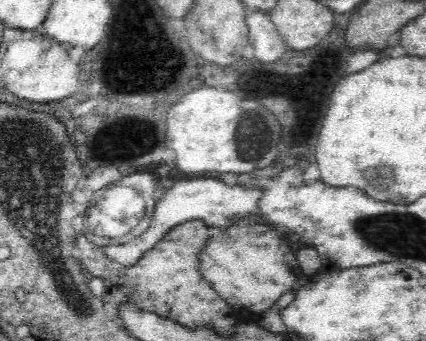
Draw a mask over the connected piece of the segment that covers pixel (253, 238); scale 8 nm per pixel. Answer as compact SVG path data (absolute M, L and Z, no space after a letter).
M254 217L239 219L226 230L217 230L198 257L199 273L233 311L263 313L285 293L295 293L307 285L295 250L284 245L274 229Z

